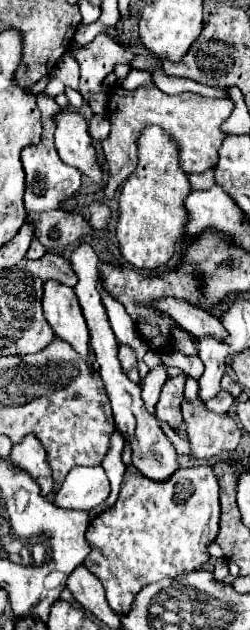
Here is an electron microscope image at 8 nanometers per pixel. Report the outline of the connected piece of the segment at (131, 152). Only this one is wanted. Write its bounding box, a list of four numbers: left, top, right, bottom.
[102,87,234,191]

